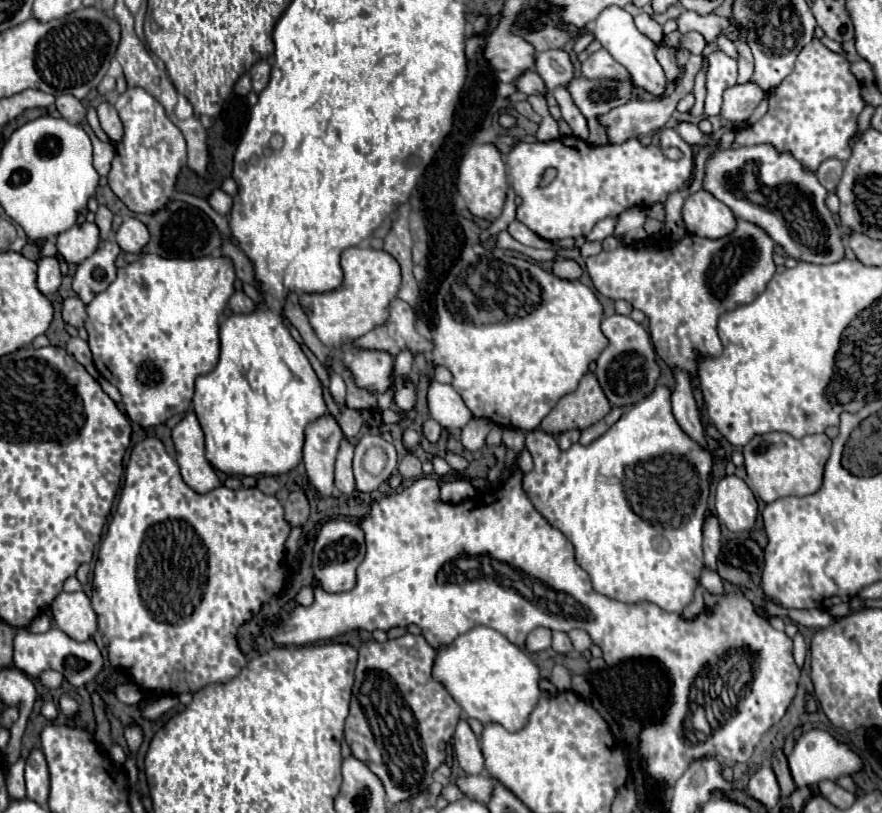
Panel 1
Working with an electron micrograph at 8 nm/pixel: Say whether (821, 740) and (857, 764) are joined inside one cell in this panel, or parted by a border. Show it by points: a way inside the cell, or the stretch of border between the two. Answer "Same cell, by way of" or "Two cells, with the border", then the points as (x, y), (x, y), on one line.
Same cell, by way of (836, 754)

